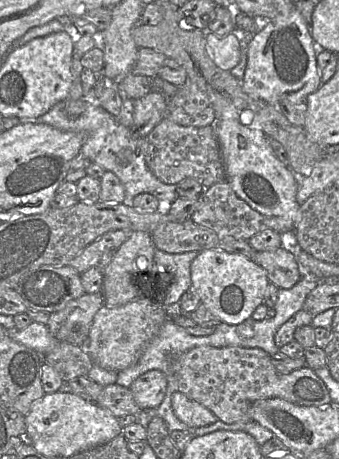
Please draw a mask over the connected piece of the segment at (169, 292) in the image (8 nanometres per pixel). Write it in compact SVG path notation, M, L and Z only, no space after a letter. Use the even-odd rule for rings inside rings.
M159 249L154 251L154 262L161 265L172 277L172 281L164 288L163 298L154 297L165 310L172 303L180 301L182 295L192 287L191 263L200 252L167 253Z

